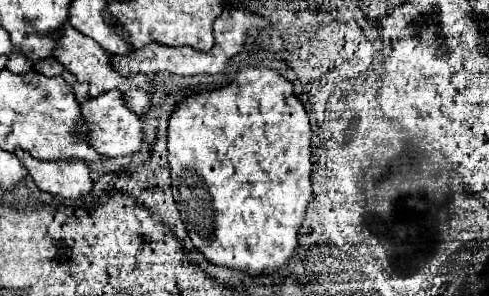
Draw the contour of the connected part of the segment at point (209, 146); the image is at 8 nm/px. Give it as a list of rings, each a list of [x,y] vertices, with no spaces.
[[[245,67],[237,73],[235,81],[207,93],[197,93],[189,95],[183,101],[179,101],[169,117],[169,127],[167,127],[167,159],[171,167],[171,191],[173,199],[177,203],[177,209],[181,213],[181,219],[189,231],[191,241],[195,247],[215,265],[223,267],[233,267],[233,269],[243,269],[249,273],[273,273],[281,265],[285,265],[287,259],[291,259],[297,251],[297,231],[305,219],[307,203],[311,199],[311,127],[309,127],[309,117],[301,101],[293,95],[293,85],[275,69],[269,67]]]

